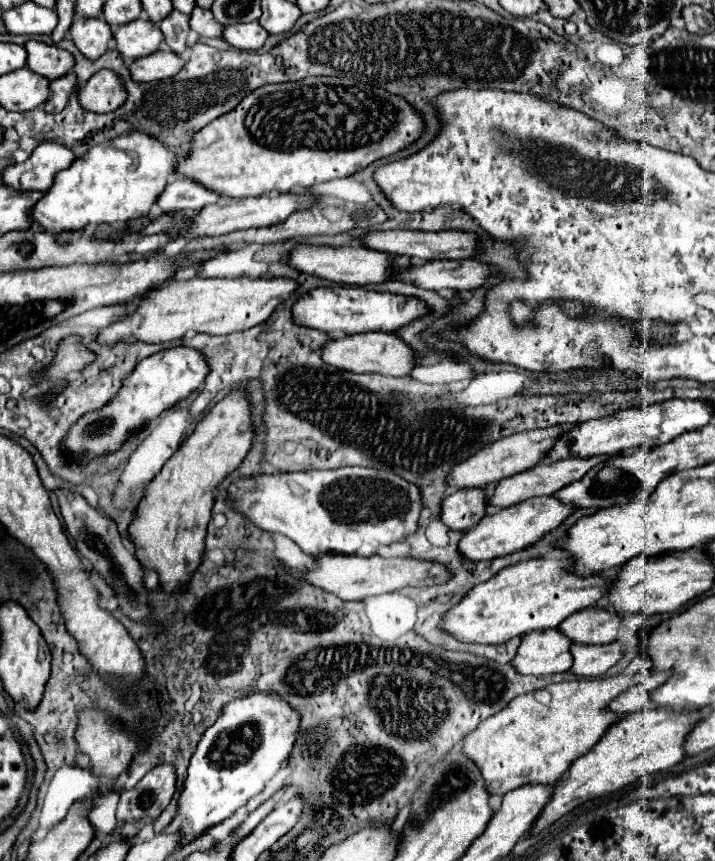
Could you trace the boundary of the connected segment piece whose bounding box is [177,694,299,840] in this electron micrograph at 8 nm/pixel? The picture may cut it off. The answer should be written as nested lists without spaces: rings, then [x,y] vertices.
[[[255,694],[243,700],[233,700],[219,720],[203,734],[191,764],[189,764],[189,776],[183,784],[183,792],[177,800],[177,812],[185,812],[185,820],[179,826],[179,834],[183,840],[197,838],[203,834],[209,826],[215,822],[223,822],[229,818],[237,808],[247,804],[249,798],[259,794],[265,788],[265,782],[271,780],[277,770],[281,768],[283,760],[289,756],[295,740],[299,734],[299,714],[285,704],[285,700],[279,700],[279,696],[271,694]]]

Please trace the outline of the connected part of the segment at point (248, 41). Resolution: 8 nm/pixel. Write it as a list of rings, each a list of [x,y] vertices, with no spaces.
[[[241,22],[223,30],[223,40],[239,50],[259,50],[265,44],[267,36],[269,32],[257,22]]]

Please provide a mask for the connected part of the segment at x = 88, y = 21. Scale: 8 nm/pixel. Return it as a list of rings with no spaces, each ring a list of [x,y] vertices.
[[[75,18],[71,30],[71,40],[75,46],[91,60],[97,60],[103,56],[113,40],[113,30],[111,24],[103,18]]]

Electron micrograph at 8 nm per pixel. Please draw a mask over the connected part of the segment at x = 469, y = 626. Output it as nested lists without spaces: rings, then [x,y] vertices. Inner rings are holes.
[[[539,558],[507,566],[487,582],[471,588],[455,606],[451,606],[443,614],[439,628],[459,642],[475,644],[505,644],[511,638],[533,630],[557,628],[567,616],[595,606],[609,586],[609,580],[599,574],[581,578],[569,574],[567,566],[569,560],[565,558]]]

